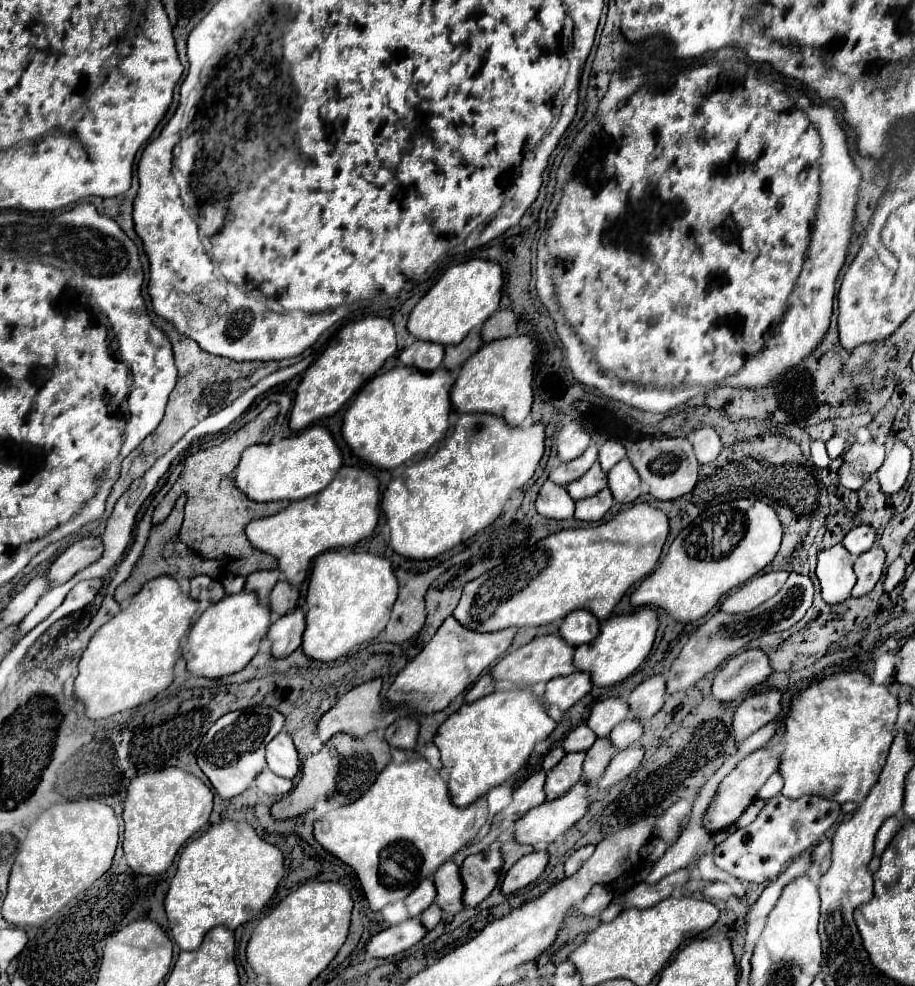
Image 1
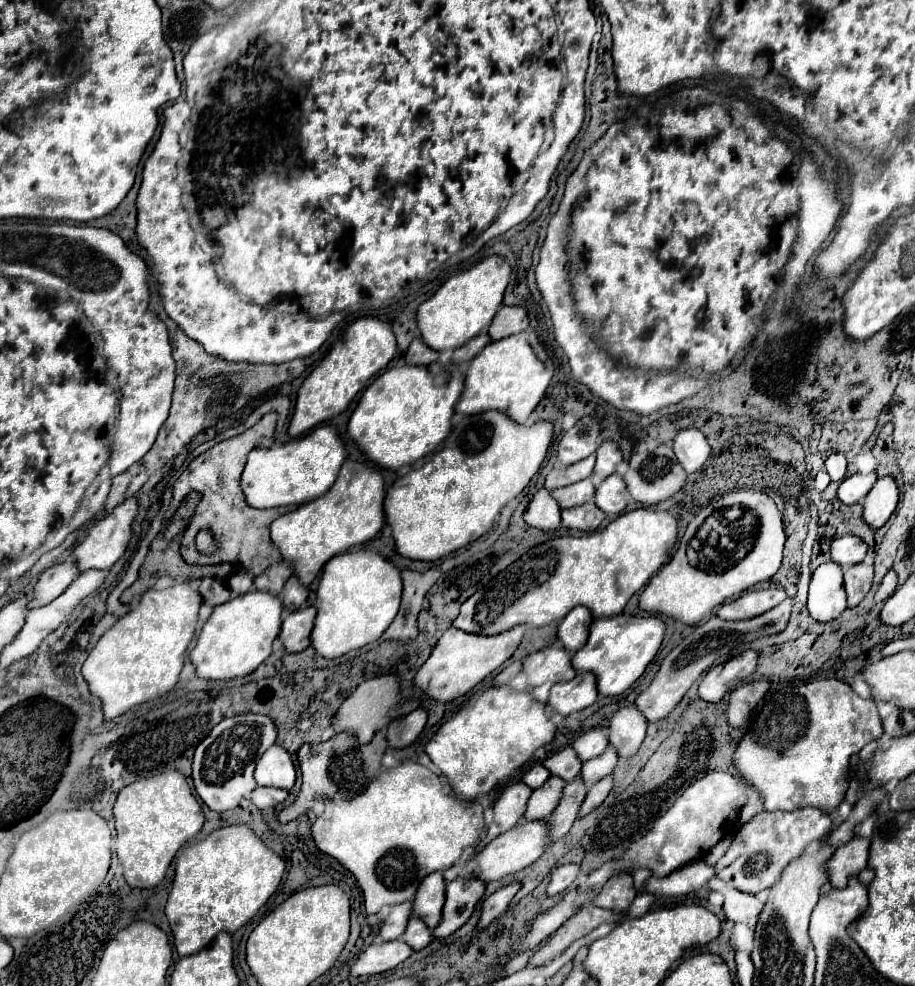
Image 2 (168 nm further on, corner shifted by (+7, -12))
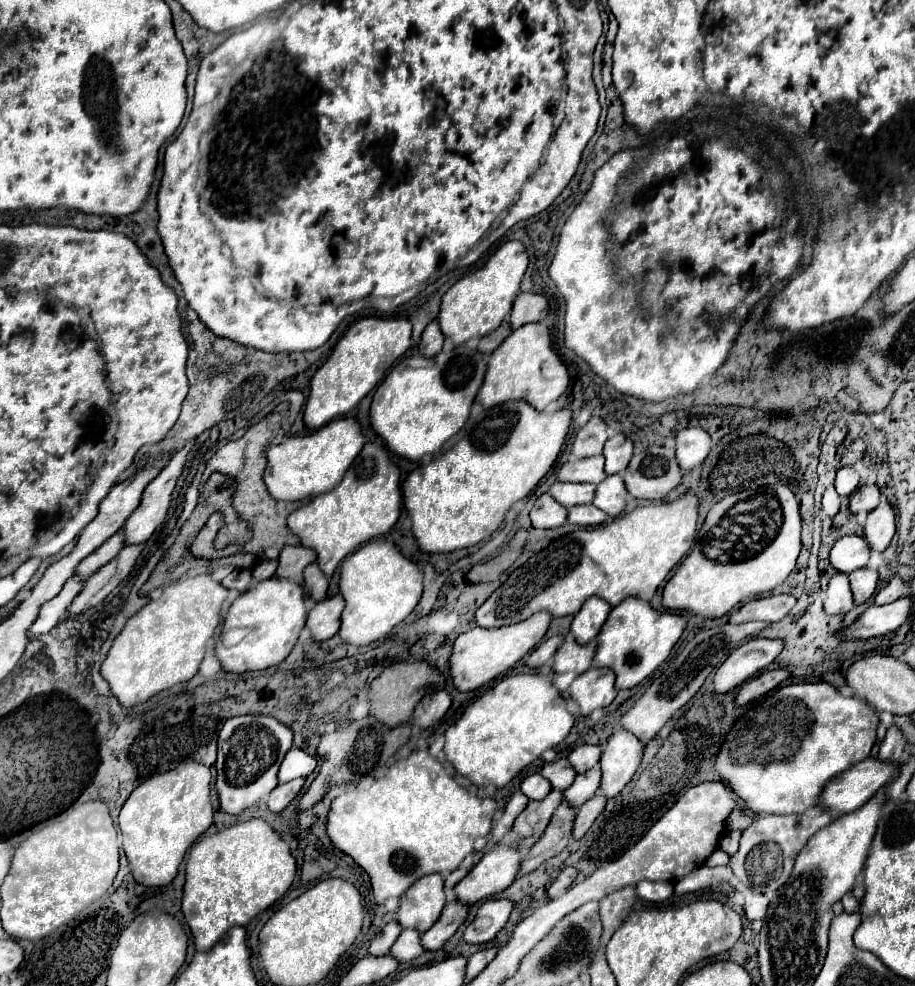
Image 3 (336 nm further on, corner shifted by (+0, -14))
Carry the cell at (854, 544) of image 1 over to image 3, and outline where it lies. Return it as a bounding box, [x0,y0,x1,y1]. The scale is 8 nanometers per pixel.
[830,536,870,574]

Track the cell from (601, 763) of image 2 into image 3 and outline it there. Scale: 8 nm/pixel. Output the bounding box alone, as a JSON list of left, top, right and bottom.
[564,766,602,806]

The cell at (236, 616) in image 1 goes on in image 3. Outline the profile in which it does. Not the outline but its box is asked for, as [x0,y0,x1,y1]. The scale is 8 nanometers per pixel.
[214,578,308,674]

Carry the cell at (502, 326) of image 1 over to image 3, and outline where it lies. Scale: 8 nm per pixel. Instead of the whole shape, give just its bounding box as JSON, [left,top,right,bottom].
[510,294,548,330]

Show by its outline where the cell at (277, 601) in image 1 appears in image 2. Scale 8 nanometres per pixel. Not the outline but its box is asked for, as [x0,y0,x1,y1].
[281,576,309,612]

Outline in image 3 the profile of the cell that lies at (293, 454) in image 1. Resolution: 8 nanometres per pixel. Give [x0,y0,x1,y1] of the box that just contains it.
[264,418,364,502]

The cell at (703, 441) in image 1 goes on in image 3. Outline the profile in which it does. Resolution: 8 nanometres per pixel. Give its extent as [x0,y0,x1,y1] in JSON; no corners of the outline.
[676,428,712,472]

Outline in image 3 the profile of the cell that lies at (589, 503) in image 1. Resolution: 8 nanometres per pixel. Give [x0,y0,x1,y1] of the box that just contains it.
[568,504,606,526]

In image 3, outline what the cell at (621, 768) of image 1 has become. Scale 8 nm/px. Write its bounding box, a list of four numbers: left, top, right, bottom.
[572,794,608,840]

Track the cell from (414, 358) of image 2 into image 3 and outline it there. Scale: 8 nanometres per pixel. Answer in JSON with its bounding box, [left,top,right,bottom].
[420,322,444,358]

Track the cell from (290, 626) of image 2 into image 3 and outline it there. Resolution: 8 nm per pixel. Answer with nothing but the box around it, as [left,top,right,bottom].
[306,594,344,642]

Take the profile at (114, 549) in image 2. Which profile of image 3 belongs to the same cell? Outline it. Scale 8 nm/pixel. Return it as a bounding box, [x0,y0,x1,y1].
[120,442,192,544]

